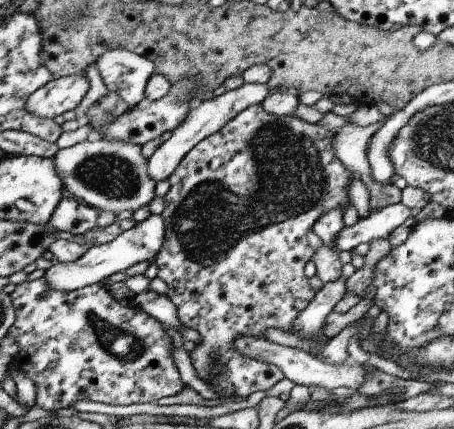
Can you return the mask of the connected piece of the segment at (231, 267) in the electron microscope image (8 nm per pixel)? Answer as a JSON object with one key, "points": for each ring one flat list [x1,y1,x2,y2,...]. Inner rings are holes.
{"points":[[260,104,251,105,232,117,220,129,199,141,192,149,189,149,184,157,180,158,172,173,168,174,169,189,163,196,164,209,160,213,164,228,163,242,153,261,156,269,158,269,156,276,166,284,165,296,176,308,177,320,185,327,198,332,200,341,195,343,188,354,190,365,194,368,196,375,216,395,246,398,254,391,270,389,272,385,283,378,281,369,272,364,246,357,235,348,235,343,240,336,265,339,263,333,267,329,292,332,293,321,296,316,310,303,312,296,315,294,310,290,308,278,303,274,303,267,311,259,312,254,312,249,308,246,305,237,306,231,312,227,314,220,317,220,325,211,335,207,342,208,345,211,350,205,345,191,348,190,347,183,352,175,346,168,342,167,340,161,332,153,330,147,332,134,332,130,325,131,318,127,316,123,309,124,291,116,273,116,266,113]]}

